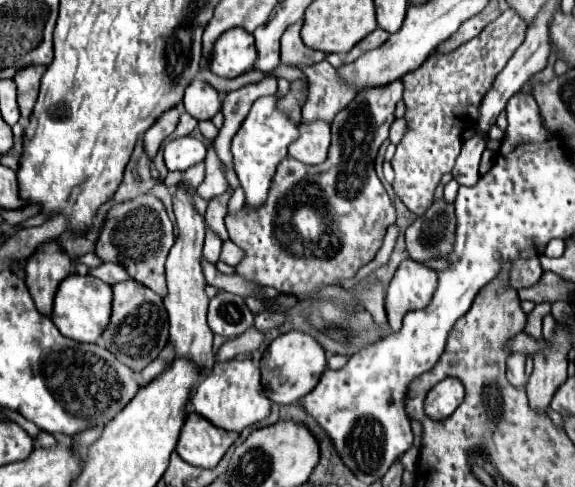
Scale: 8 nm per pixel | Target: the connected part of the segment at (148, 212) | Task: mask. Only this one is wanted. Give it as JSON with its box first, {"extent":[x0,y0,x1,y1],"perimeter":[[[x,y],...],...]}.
{"extent":[96,193,174,295],"perimeter":[[[146,193],[136,197],[128,203],[120,203],[110,209],[100,239],[96,243],[96,255],[104,261],[120,263],[132,275],[132,279],[140,281],[142,285],[150,287],[158,295],[166,295],[166,281],[164,281],[164,263],[168,251],[174,243],[172,221],[166,215],[166,209],[160,199]]]}

